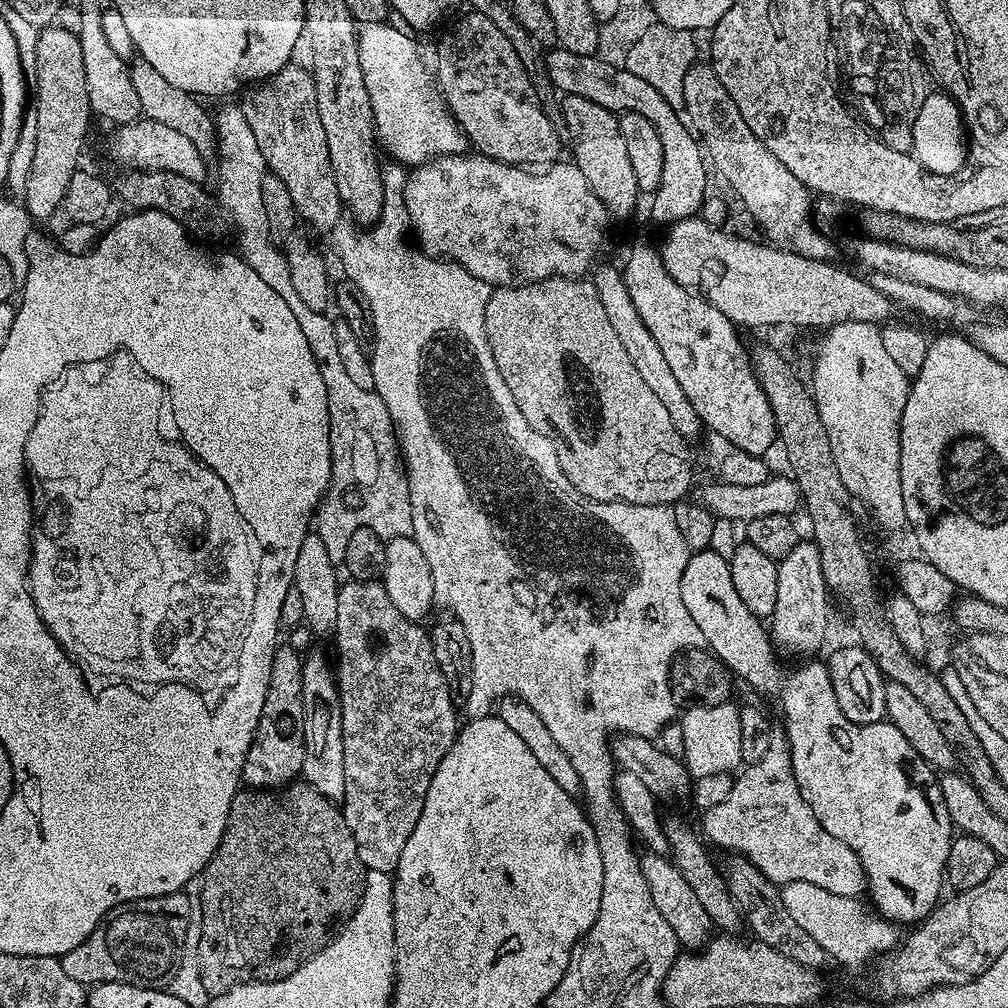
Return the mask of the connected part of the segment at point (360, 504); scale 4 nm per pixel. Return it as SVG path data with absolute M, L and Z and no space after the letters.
M224 102L220 113L216 112L217 148L215 159L220 162L220 192L218 203L226 210L227 219L236 227L236 248L241 260L282 297L294 318L298 318L298 326L310 346L310 354L314 354L314 362L318 370L322 370L322 382L326 382L326 398L330 406L330 454L332 455L332 477L328 484L328 493L320 501L319 509L314 517L315 527L326 542L326 550L337 566L343 565L346 554L346 542L350 542L350 534L359 528L374 530L386 542L399 536L412 534L412 507L410 506L410 490L408 489L408 473L400 455L400 446L392 426L392 419L386 410L386 402L371 388L358 386L350 374L346 374L346 366L342 366L342 358L338 358L338 338L333 317L328 312L310 310L302 298L294 290L290 282L290 266L286 262L283 251L270 238L270 226L266 226L266 206L262 206L262 178L266 165L262 158L262 149L254 138L254 130L250 130L250 122L246 122L246 114L242 114L239 103Z

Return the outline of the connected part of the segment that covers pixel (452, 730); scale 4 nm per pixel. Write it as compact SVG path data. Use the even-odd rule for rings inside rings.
M339 680L338 683L346 686L346 692L340 692L342 746L346 758L346 794L342 811L346 826L350 826L350 834L354 834L354 846L358 846L358 858L362 858L365 869L392 874L398 866L398 858L402 858L406 841L410 839L410 834L414 834L414 826L418 826L418 818L422 818L422 806L426 802L426 790L430 790L434 770L438 770L438 762L446 758L450 746L456 740L457 705L448 688L442 690L438 684L434 684L434 694L424 696L422 700L422 712L402 710L398 714L398 710L374 710L364 704L364 700L352 700L352 688L348 688L346 680Z

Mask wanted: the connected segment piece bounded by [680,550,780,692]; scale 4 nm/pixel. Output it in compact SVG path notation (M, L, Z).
M711 550L693 551L682 574L682 602L690 610L690 618L698 622L702 638L709 652L726 665L733 677L745 680L760 692L772 692L780 684L780 668L772 657L774 641L761 617L754 615L738 598L730 574L728 560Z

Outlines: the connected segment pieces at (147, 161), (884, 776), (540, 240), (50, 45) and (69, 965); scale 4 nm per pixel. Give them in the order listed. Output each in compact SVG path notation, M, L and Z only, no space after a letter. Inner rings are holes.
M139 118L130 124L119 125L112 136L112 160L124 170L137 172L169 172L182 178L203 181L210 168L209 161L198 154L197 147L181 133L161 122Z
M812 658L801 664L804 665L794 669L780 684L780 708L784 711L782 727L790 746L790 758L794 766L794 782L798 782L798 790L802 790L802 798L806 802L806 806L810 806L810 810L814 810L814 818L818 818L818 822L822 822L822 826L827 832L834 834L834 838L838 838L838 842L846 842L846 846L850 846L850 850L854 850L854 854L858 854L858 858L862 862L862 870L868 876L866 892L869 897L872 895L871 903L874 905L875 911L885 920L890 920L897 926L915 925L926 919L942 899L940 891L946 888L944 874L946 858L950 854L950 846L954 839L954 829L950 822L950 814L946 810L946 802L942 802L942 790L937 773L920 757L918 750L914 750L914 746L910 746L910 742L906 742L902 730L898 730L892 724L887 722L879 724L850 722L846 718L846 714L842 714L842 710L838 710L838 698L834 698L834 686L830 686L827 663L820 661L819 664L816 658Z
M479 154L438 156L434 160L428 160L422 165L413 167L407 173L404 181L404 205L408 211L408 222L411 231L414 236L416 232L417 238L420 239L421 245L419 244L419 247L429 256L434 256L453 264L461 264L470 274L474 274L474 278L482 278L482 282L493 286L537 284L540 280L549 280L552 276L583 277L597 263L596 255L599 254L600 247L604 244L604 235L608 232L610 217L608 211L602 206L602 202L598 202L594 190L590 190L586 178L582 178L582 170L578 170L575 163L572 162L567 162L568 164L560 163L556 162L551 166L545 167L541 171L544 172L541 176L536 173L539 171L529 170L519 164L503 164L494 158Z
M49 26L39 29L37 66L34 73L34 109L37 114L38 136L34 162L31 163L29 188L22 203L33 221L48 220L61 211L66 186L81 167L84 139L94 113L87 93L86 69L82 58L82 42L70 27Z
M183 891L130 900L113 908L100 925L88 933L82 946L74 946L74 950L59 957L60 965L68 977L85 986L118 982L154 988L163 985L180 965L189 922L190 902Z

